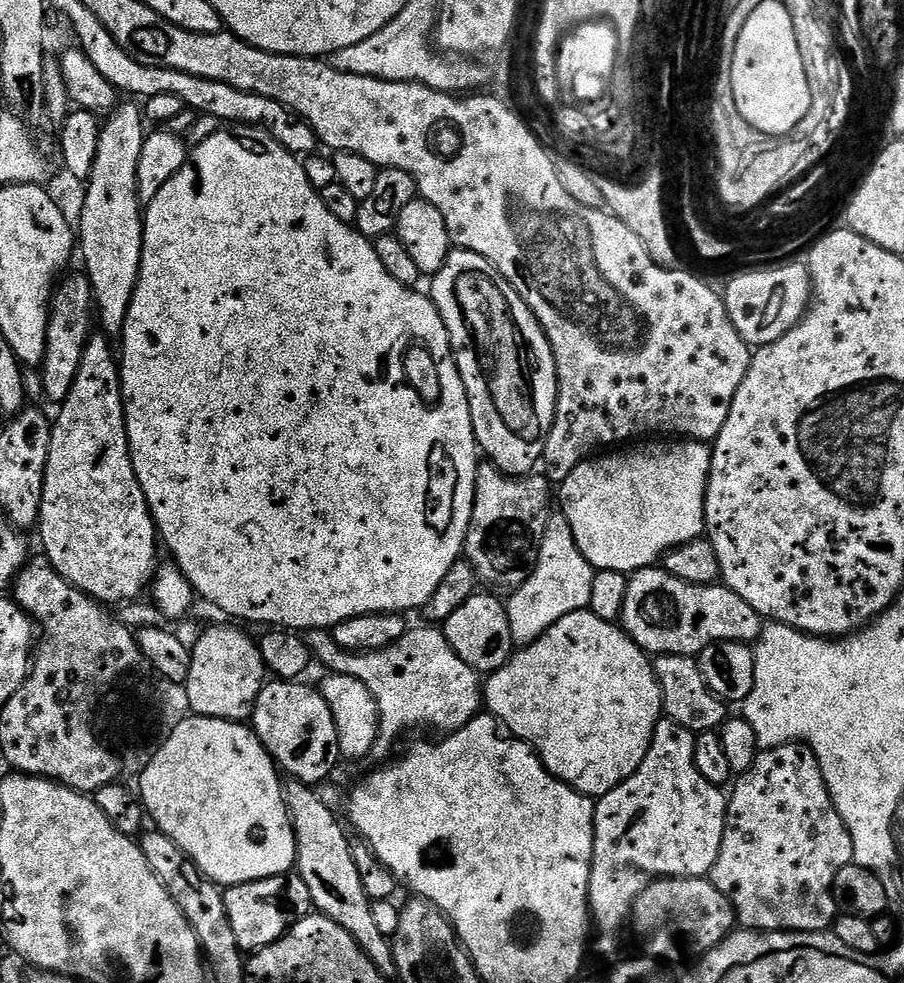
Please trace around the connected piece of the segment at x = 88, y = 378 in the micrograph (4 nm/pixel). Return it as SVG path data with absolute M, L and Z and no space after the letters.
M93 334L88 337L88 345L82 354L82 366L78 366L78 374L74 378L74 386L70 386L70 394L66 394L64 403L59 405L57 416L54 416L52 437L50 438L50 454L46 458L46 474L42 486L42 498L40 499L40 544L44 547L43 555L52 563L52 568L59 576L66 578L78 590L82 590L88 596L93 596L105 606L112 604L124 604L127 600L136 600L140 595L149 591L150 585L156 579L156 544L158 548L158 533L156 523L152 517L150 506L146 502L146 494L142 494L140 474L137 461L134 459L134 448L128 445L128 424L124 421L124 403L126 397L122 383L122 364L118 359L118 352L112 349L113 341L104 334Z

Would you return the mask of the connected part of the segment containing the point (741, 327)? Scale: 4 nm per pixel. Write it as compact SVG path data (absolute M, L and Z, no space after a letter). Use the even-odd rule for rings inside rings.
M780 262L775 266L757 267L757 272L744 272L729 282L728 289L723 289L724 305L730 314L730 322L734 322L738 334L749 346L769 344L785 336L795 324L804 319L804 313L812 303L812 279L807 263L790 263L792 262Z

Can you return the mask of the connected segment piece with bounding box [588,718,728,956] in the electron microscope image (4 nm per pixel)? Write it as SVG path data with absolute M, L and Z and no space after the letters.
M661 718L656 724L654 738L642 766L626 782L595 801L594 850L588 887L588 907L600 937L595 937L594 948L604 956L612 956L620 948L620 927L629 923L636 900L654 880L665 878L704 878L718 862L718 850L722 846L722 834L726 826L728 796L717 785L706 782L694 766L696 736L678 726L678 722Z

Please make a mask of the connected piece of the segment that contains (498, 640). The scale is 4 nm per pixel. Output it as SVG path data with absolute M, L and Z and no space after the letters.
M477 594L462 602L462 606L458 606L458 610L454 610L454 614L450 614L450 618L442 625L443 634L454 652L479 674L497 672L514 651L505 601L496 597L499 595L488 595L492 596Z

